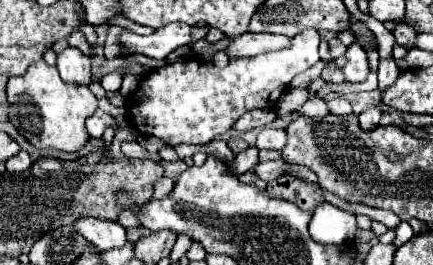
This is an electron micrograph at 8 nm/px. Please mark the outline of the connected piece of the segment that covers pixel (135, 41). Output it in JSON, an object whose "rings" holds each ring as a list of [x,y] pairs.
{"rings":[[[173,22],[173,24],[167,24],[159,30],[155,30],[151,36],[139,36],[139,34],[125,30],[121,34],[119,42],[123,46],[127,46],[129,50],[133,50],[135,54],[145,54],[145,56],[163,60],[179,46],[191,44],[191,32],[193,32],[193,26]]]}

